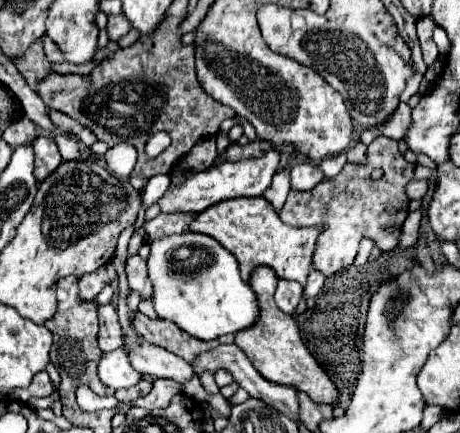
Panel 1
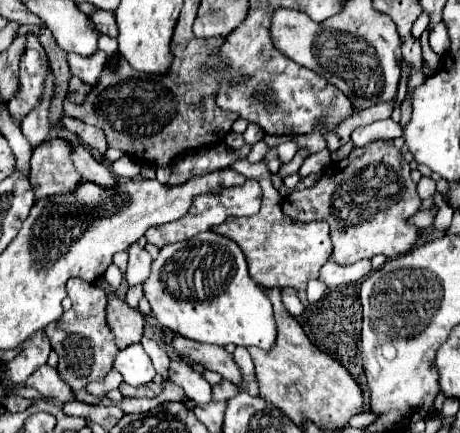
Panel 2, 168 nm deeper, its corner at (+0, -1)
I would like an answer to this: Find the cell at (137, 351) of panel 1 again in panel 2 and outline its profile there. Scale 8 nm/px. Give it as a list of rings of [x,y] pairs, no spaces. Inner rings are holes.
[[[182,359],[170,363],[170,381],[184,389],[186,397],[194,403],[210,403],[212,401],[212,385],[192,367],[186,367]]]

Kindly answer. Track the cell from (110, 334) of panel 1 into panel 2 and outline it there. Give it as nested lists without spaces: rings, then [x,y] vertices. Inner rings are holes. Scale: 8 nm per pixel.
[[[112,297],[108,299],[108,323],[114,331],[118,349],[124,349],[132,343],[140,343],[146,327],[146,315],[142,315],[138,309],[132,309],[126,305],[126,301]]]

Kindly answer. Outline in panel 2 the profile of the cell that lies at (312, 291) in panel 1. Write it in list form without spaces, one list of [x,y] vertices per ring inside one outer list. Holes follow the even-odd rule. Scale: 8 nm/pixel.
[[[362,259],[362,261],[352,263],[352,265],[338,265],[336,261],[328,261],[322,267],[322,275],[318,279],[322,279],[328,287],[352,285],[352,283],[362,281],[370,271],[372,271],[370,259]]]

